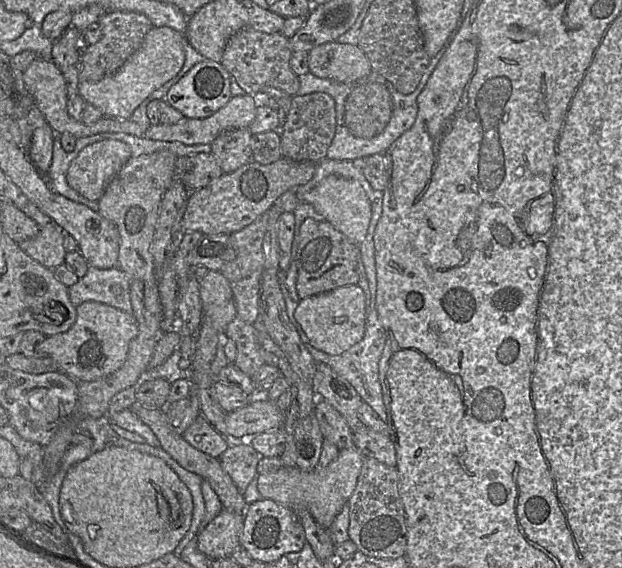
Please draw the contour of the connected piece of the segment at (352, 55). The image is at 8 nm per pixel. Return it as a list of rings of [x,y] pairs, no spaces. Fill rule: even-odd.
[[[337,42],[314,47],[308,54],[308,68],[319,78],[340,83],[354,82],[371,72],[369,61],[358,46]]]

